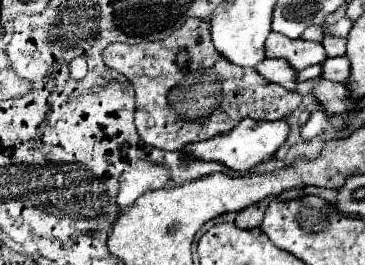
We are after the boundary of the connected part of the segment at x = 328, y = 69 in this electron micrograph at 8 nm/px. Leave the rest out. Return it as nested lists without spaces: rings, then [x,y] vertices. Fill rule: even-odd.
[[[341,56],[341,58],[327,58],[327,60],[323,62],[321,76],[327,78],[327,80],[345,84],[347,78],[349,78],[349,60],[347,60],[347,56]]]

